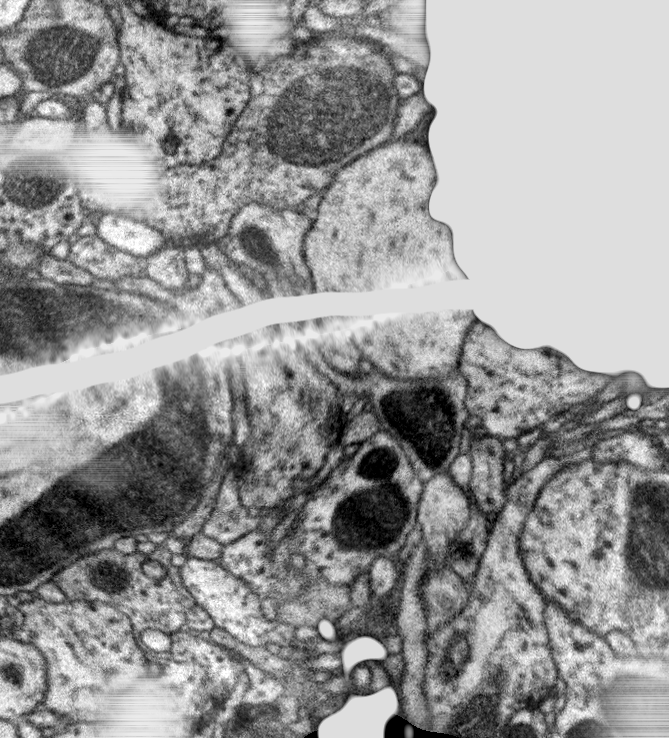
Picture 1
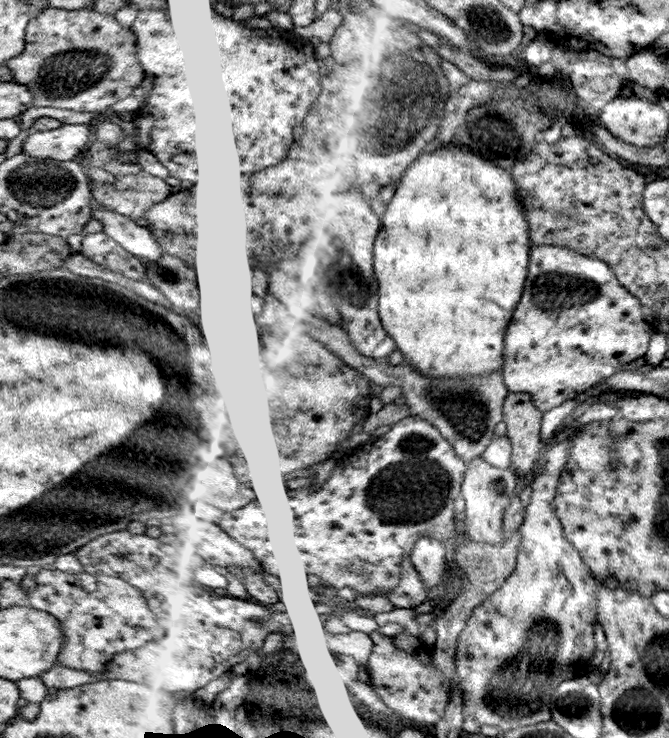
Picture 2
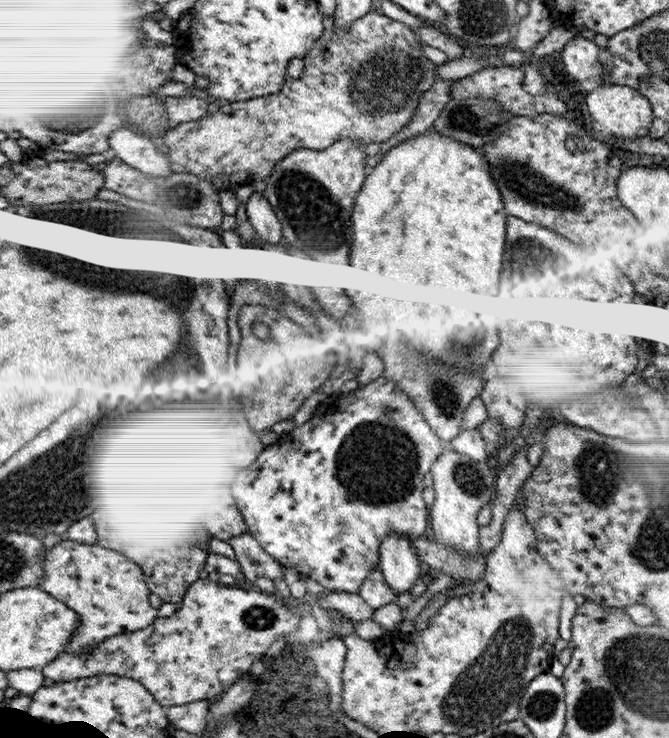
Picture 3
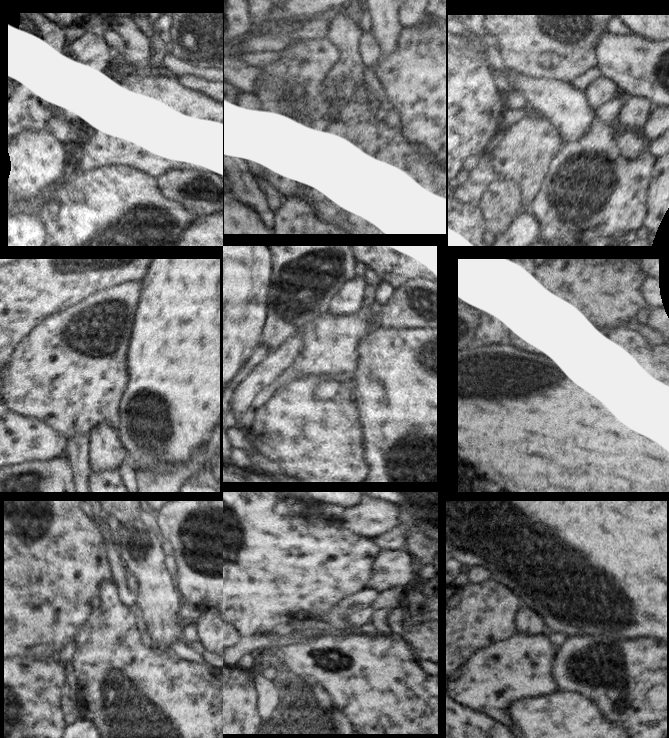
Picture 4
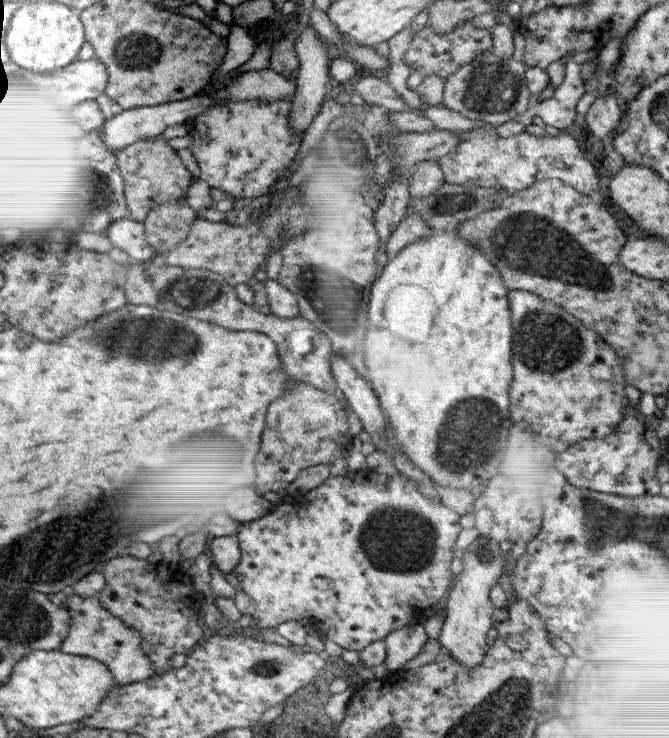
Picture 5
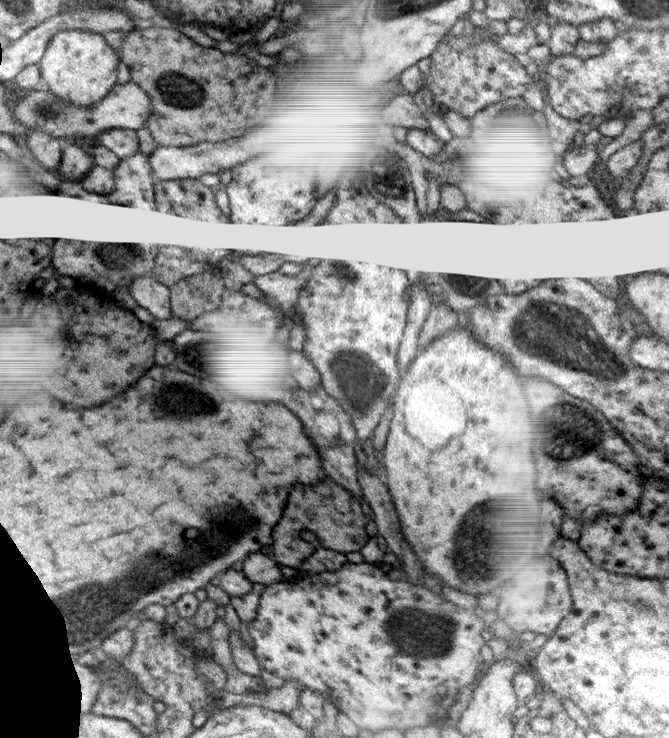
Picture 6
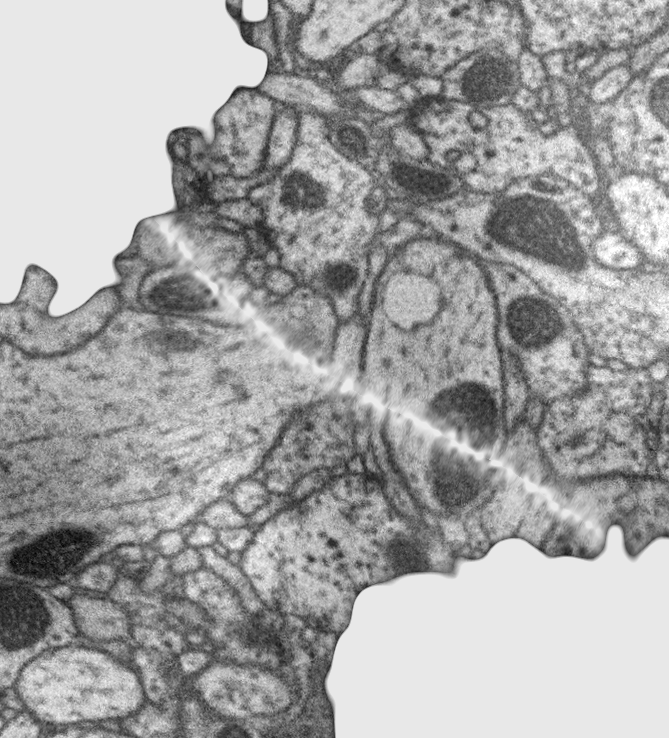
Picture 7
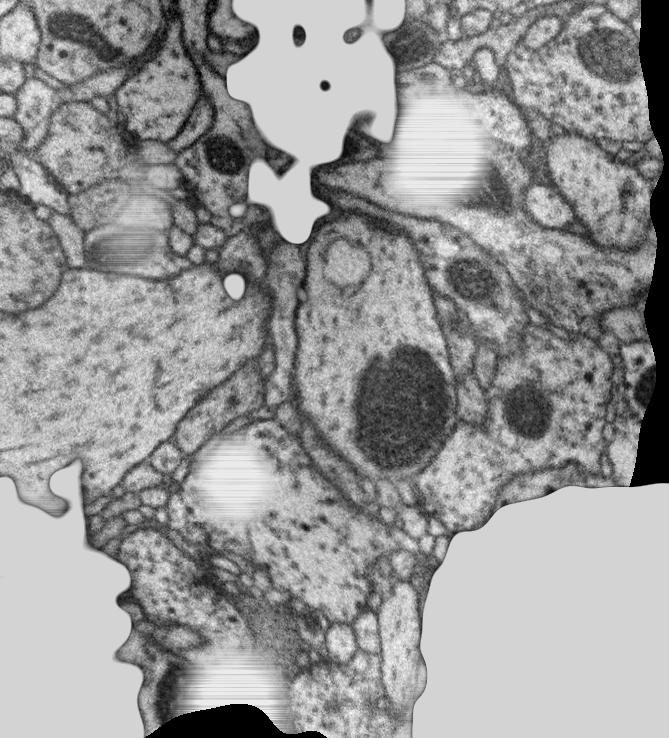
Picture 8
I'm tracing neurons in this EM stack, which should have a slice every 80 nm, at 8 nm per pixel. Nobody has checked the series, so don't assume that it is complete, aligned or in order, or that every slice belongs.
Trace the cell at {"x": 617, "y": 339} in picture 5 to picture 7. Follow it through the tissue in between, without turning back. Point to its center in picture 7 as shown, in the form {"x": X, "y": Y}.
{"x": 545, "y": 227}

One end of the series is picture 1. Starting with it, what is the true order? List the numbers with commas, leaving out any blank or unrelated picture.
1, 2, 3, 4, 5, 6, 7, 8

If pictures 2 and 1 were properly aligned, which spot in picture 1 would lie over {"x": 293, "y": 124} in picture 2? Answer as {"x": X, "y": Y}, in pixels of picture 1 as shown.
{"x": 225, "y": 126}

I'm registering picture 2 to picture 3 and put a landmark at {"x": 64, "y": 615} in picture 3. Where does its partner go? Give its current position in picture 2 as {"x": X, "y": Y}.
{"x": 65, "y": 631}

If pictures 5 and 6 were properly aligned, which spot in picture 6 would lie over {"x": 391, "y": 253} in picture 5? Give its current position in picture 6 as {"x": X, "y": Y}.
{"x": 420, "y": 334}

